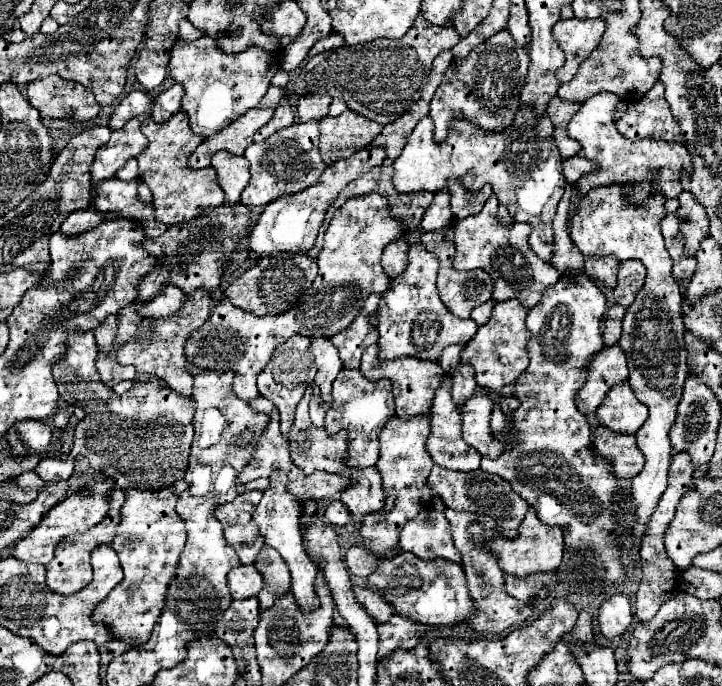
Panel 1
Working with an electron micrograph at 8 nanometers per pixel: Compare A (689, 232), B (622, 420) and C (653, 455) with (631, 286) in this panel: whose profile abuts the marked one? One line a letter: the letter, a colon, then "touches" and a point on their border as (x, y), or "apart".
A: apart
B: apart
C: touches (645, 275)

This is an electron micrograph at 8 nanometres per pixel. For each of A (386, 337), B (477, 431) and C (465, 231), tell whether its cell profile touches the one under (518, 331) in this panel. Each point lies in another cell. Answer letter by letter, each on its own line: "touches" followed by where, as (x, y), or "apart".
A: touches (472, 336)
B: touches (486, 389)
C: touches (516, 299)

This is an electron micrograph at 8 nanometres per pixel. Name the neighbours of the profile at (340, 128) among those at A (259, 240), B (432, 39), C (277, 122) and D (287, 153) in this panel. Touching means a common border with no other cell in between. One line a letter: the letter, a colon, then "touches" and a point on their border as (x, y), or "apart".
A: touches (348, 157)
B: touches (365, 116)
C: apart
D: touches (318, 144)

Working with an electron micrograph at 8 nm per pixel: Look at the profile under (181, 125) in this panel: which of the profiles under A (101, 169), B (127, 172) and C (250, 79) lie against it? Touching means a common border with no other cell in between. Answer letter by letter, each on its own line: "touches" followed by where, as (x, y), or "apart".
A: touches (146, 139)
B: touches (137, 168)
C: touches (190, 126)

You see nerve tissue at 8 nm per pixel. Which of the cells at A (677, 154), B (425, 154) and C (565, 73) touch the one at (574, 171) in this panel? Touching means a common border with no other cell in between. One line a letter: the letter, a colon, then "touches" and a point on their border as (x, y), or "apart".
A: touches (590, 161)
B: touches (562, 172)
C: apart

